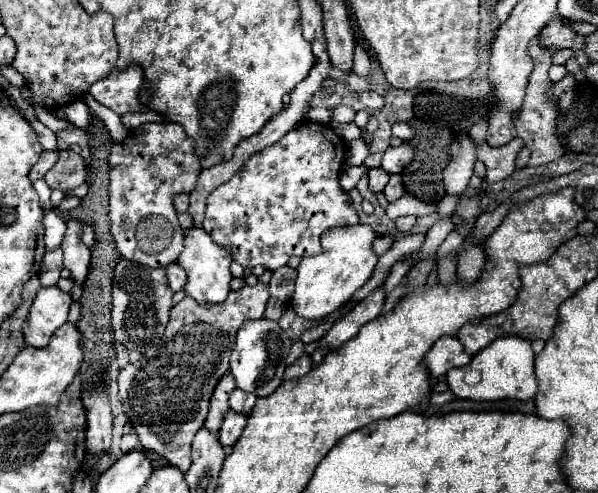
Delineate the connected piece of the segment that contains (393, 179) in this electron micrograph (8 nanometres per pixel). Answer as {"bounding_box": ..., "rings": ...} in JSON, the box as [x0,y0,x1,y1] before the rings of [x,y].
{"bounding_box":[384,173,404,201],"rings":[[[398,173],[390,175],[390,181],[388,181],[388,185],[384,187],[384,195],[386,195],[386,199],[388,199],[388,201],[396,201],[396,199],[400,199],[400,197],[404,195],[402,179],[400,179],[400,175],[398,175]]]}

